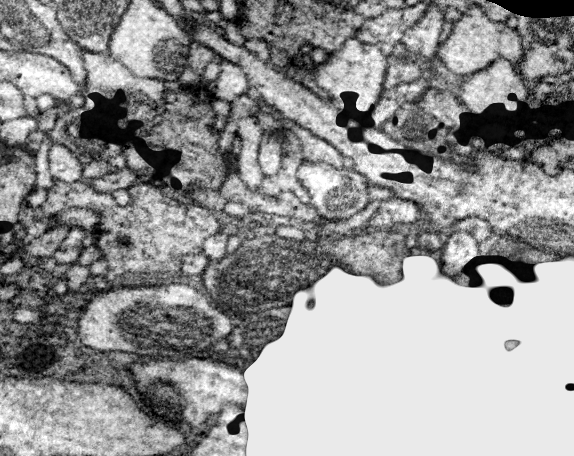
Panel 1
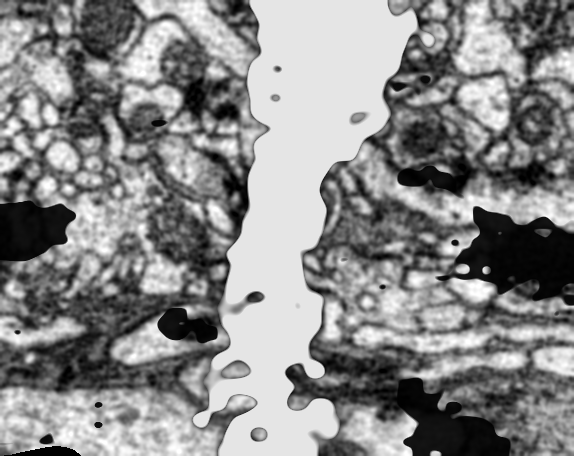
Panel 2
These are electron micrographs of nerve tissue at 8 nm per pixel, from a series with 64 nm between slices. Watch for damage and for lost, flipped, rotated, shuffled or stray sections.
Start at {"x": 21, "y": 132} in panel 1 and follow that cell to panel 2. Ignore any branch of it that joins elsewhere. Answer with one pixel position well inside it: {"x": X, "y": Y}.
{"x": 12, "y": 126}

